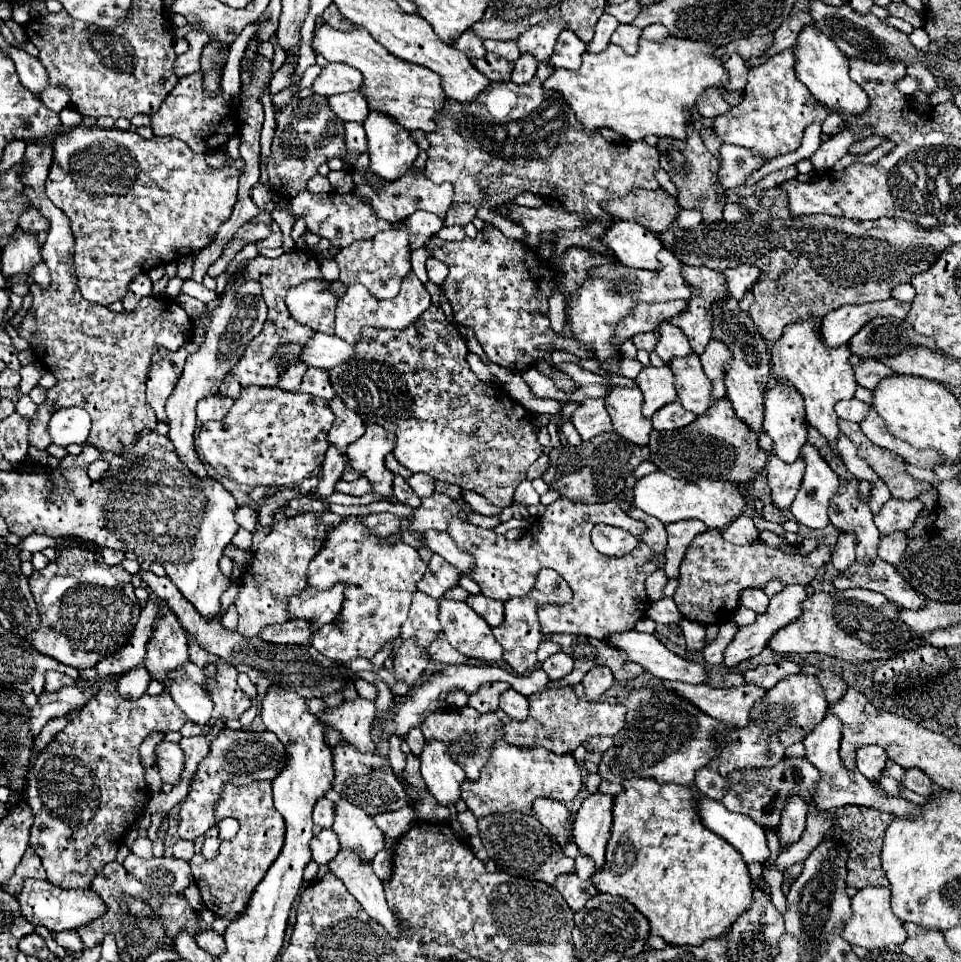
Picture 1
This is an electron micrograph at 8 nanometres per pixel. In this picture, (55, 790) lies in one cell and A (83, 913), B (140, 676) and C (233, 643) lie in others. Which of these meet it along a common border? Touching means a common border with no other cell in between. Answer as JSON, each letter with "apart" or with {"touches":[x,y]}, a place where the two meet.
{"A":{"touches":[66,888]},"B":{"touches":[124,697]},"C":"apart"}

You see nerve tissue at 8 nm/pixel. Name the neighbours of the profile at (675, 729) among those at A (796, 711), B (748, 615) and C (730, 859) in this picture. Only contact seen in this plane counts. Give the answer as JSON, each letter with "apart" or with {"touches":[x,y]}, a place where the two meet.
{"A":{"touches":[709,763]},"B":"apart","C":{"touches":[655,779]}}

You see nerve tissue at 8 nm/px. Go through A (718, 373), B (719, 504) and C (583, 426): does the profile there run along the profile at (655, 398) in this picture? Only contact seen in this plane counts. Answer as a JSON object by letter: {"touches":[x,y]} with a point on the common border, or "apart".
{"A":"apart","B":"apart","C":"apart"}

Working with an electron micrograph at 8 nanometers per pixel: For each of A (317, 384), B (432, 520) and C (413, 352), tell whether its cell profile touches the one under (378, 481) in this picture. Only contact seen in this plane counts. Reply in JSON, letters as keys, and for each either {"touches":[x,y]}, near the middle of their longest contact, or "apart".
{"A":"apart","B":"apart","C":{"touches":[385,429]}}

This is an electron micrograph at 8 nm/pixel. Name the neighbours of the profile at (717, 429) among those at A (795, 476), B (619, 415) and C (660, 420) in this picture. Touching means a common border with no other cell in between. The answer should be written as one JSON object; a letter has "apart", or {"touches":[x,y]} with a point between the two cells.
{"A":{"touches":[763,450]},"B":{"touches":[648,437]},"C":{"touches":[675,429]}}

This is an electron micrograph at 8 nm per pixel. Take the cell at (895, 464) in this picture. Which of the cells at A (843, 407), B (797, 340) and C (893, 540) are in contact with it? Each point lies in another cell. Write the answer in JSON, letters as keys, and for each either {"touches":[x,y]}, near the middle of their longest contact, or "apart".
{"A":{"touches":[849,420]},"B":{"touches":[838,426]},"C":"apart"}

